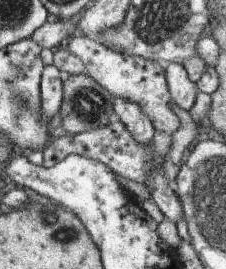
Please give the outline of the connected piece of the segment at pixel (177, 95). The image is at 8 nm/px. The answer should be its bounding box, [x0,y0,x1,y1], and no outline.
[164,63,199,111]

